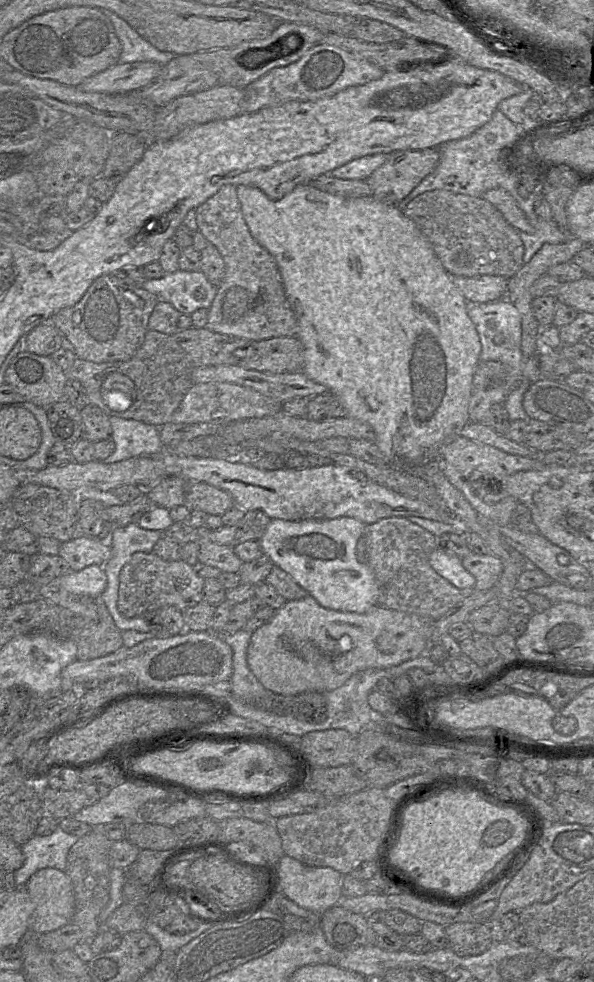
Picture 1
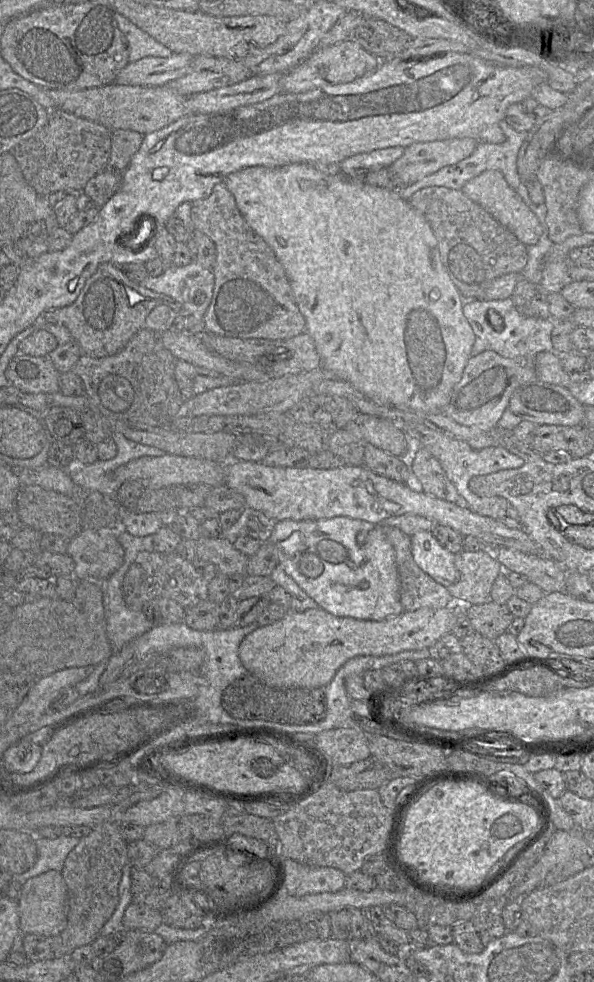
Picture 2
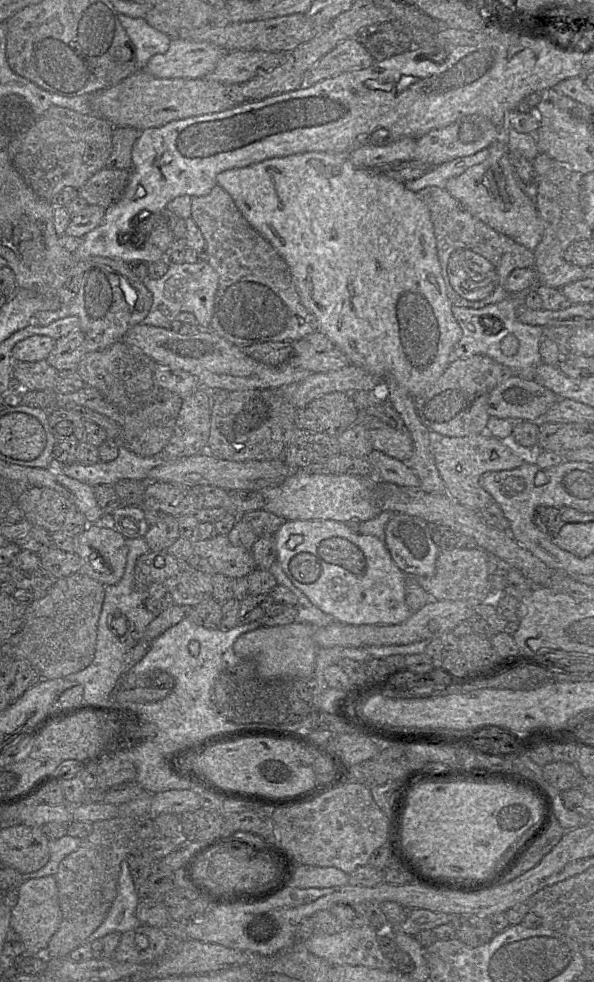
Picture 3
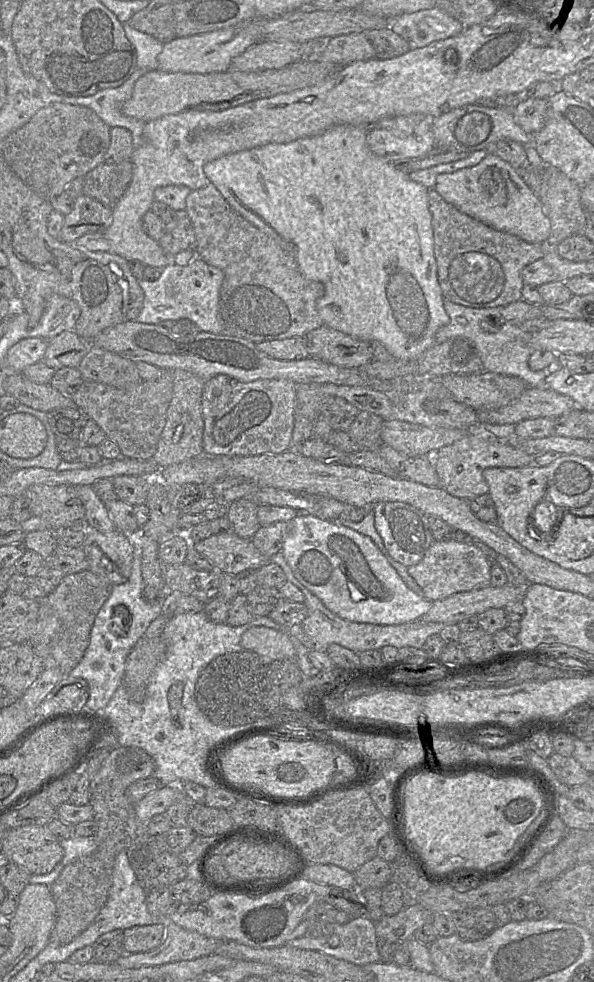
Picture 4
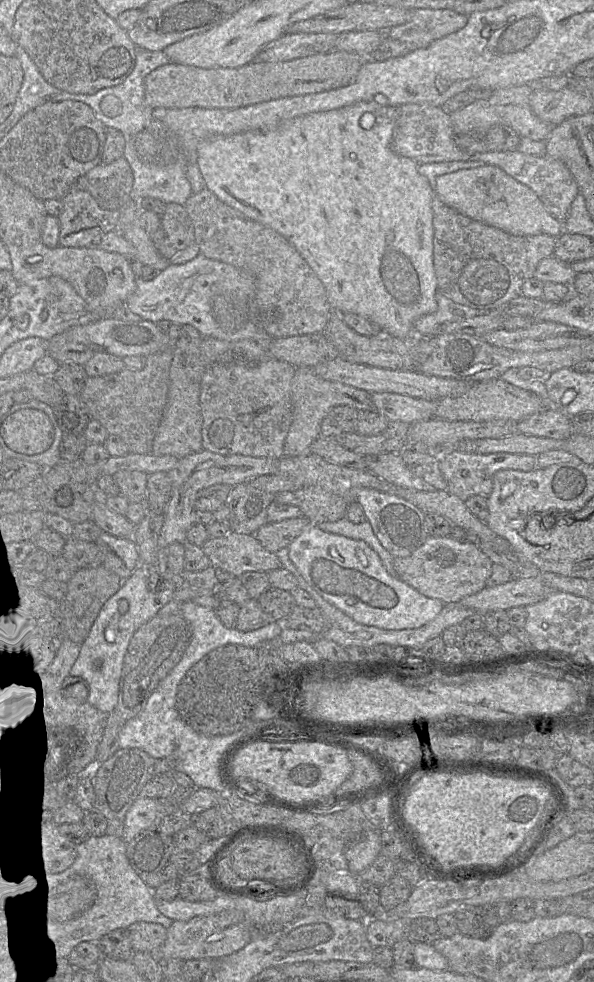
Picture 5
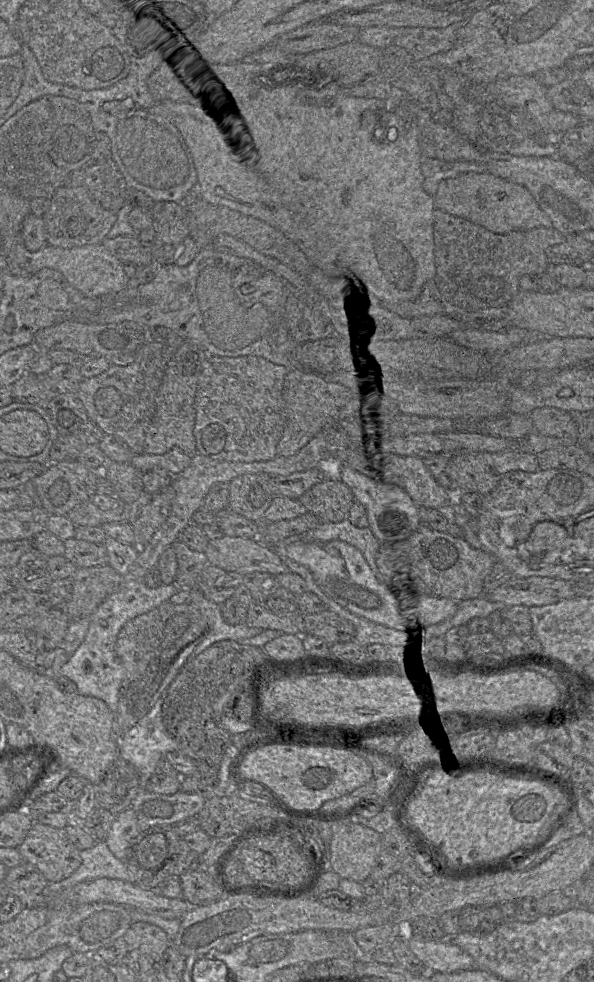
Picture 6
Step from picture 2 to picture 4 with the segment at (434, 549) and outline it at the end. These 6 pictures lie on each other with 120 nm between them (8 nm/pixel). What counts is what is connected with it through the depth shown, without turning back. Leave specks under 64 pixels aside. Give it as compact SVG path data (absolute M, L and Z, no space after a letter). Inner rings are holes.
M378 502L371 507L374 525L390 557L410 567L417 564L434 542L426 515L403 502Z

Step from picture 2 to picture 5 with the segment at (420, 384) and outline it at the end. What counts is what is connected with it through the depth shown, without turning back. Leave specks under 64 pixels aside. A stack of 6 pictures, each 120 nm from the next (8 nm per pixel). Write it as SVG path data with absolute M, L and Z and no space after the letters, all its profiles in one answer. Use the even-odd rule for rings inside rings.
M359 101L338 109L287 119L280 122L274 129L265 132L249 131L227 136L206 137L197 145L197 164L206 188L223 203L238 210L246 218L273 229L290 242L324 285L328 303L334 311L357 314L370 320L383 332L393 337L409 339L413 336L414 322L421 316L437 310L432 215L432 201L435 194L427 178L419 174L418 165L410 158L400 156L392 150L393 114L389 112L382 115L373 114L371 104L374 102L376 101Z

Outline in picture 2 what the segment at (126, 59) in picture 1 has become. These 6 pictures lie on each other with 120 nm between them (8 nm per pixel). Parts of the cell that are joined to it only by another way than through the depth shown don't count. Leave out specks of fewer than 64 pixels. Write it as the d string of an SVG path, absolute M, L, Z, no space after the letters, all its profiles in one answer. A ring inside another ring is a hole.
M116 12L115 19L128 41L130 63L145 57L167 58L173 54L169 48L141 30L125 16Z

